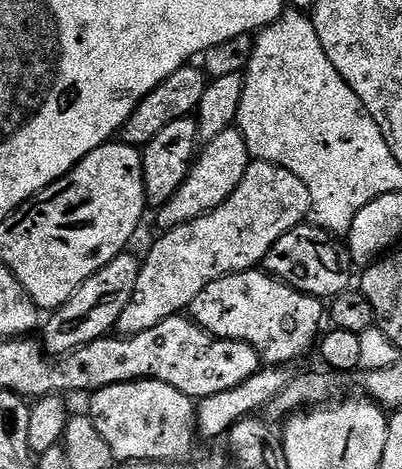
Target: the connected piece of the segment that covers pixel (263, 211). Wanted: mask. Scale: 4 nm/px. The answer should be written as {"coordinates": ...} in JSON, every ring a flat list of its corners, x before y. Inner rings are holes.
{"coordinates":[[250,162,247,173,243,173,243,181,239,181,239,187,214,211,158,234,153,248,141,259,141,272,135,285,133,302,127,305,127,309,123,309,123,317,119,317,115,328,116,334,128,337,147,329,155,329,159,321,167,321,171,316,192,308,195,297,199,297,199,293,203,293,203,289,207,289,211,281,240,271,252,271,264,264,271,245,275,245,275,241,279,241,283,233,302,226,308,215,307,185,303,185,303,181,299,181,299,177,291,173,291,169,283,169,274,163]]}

